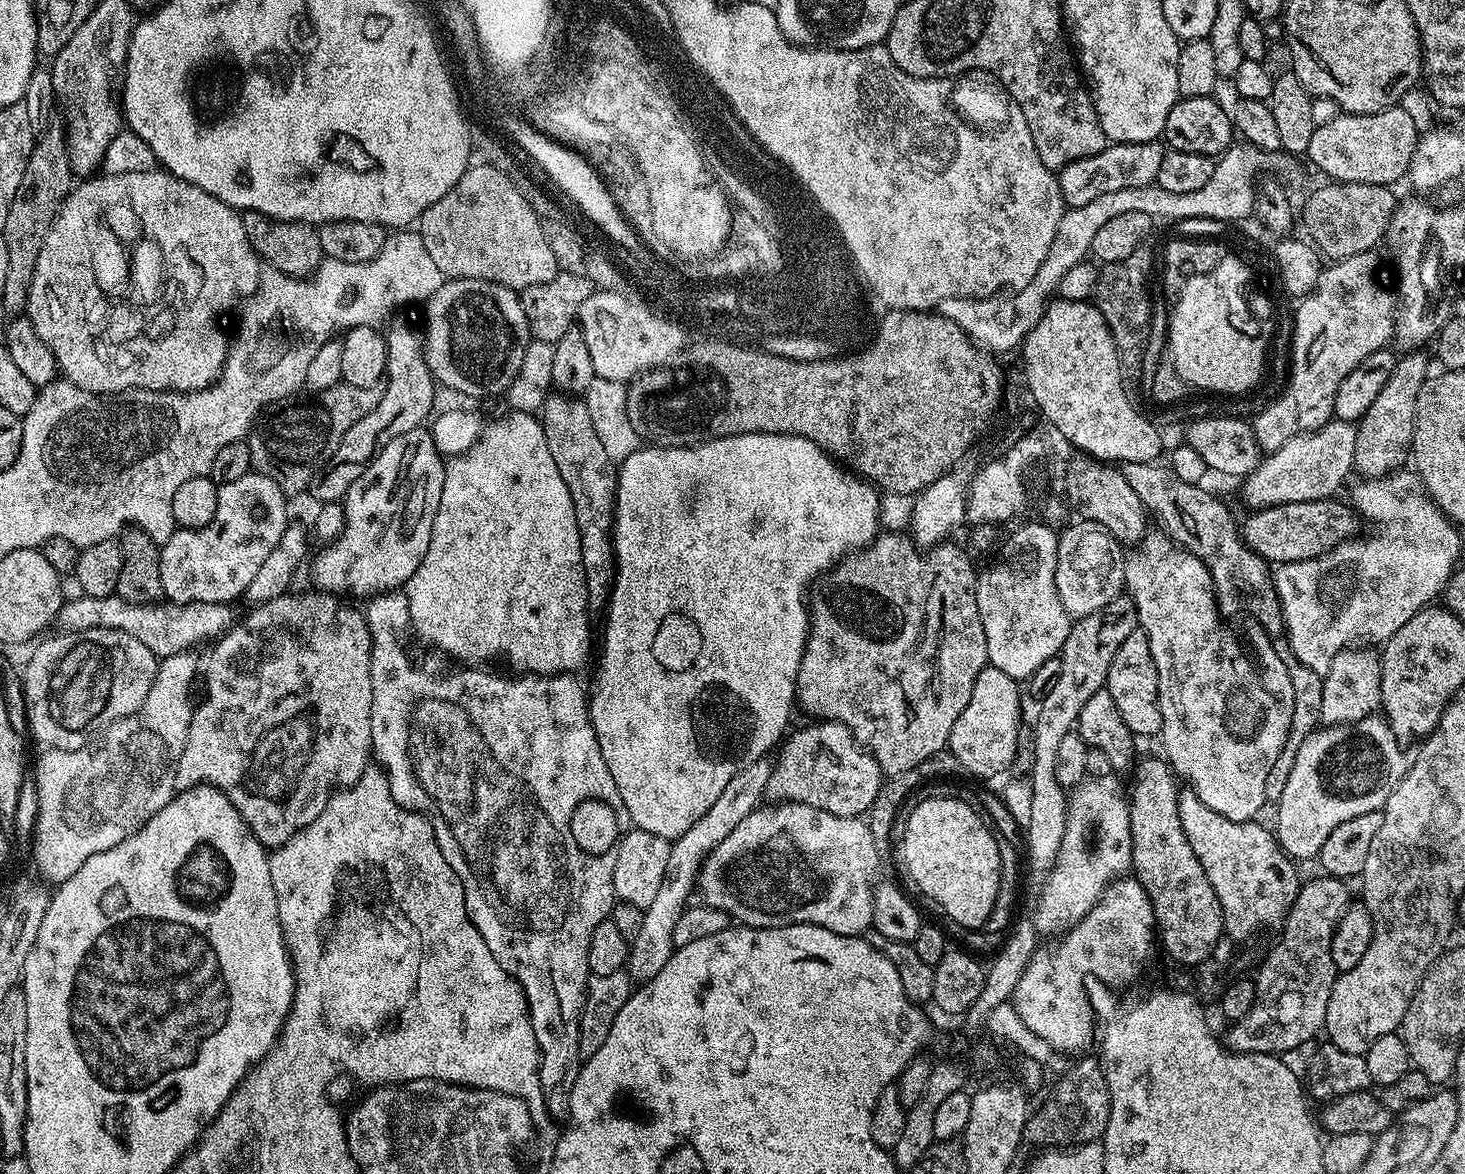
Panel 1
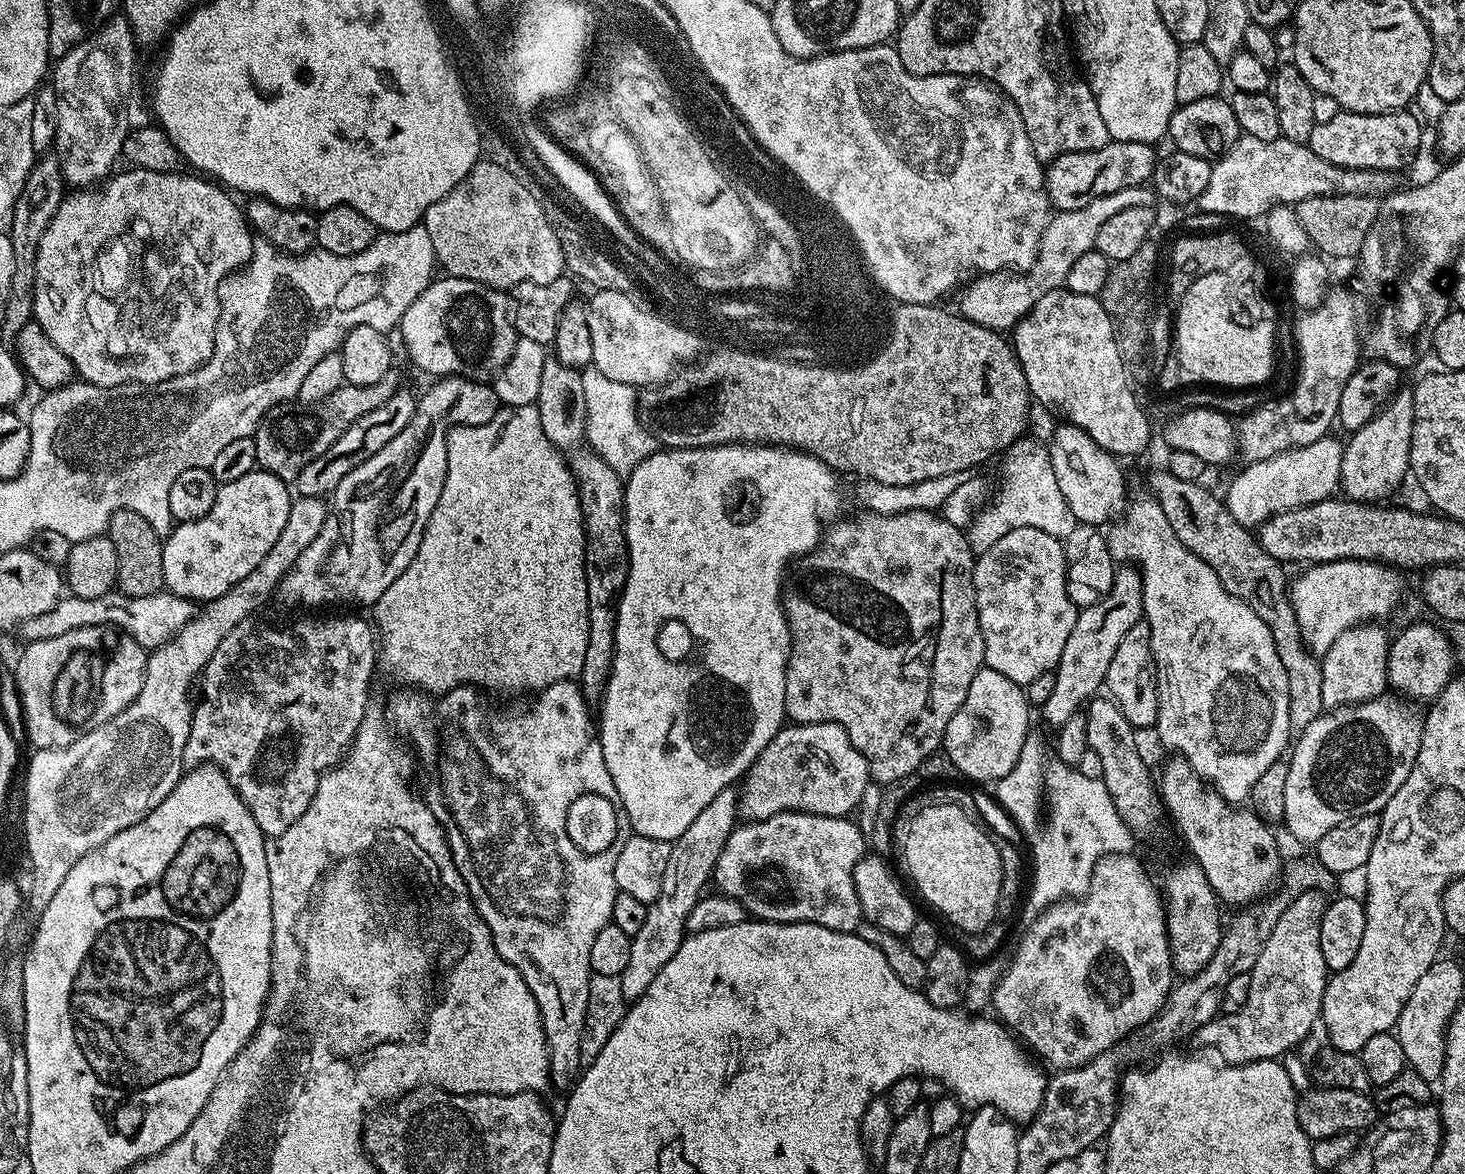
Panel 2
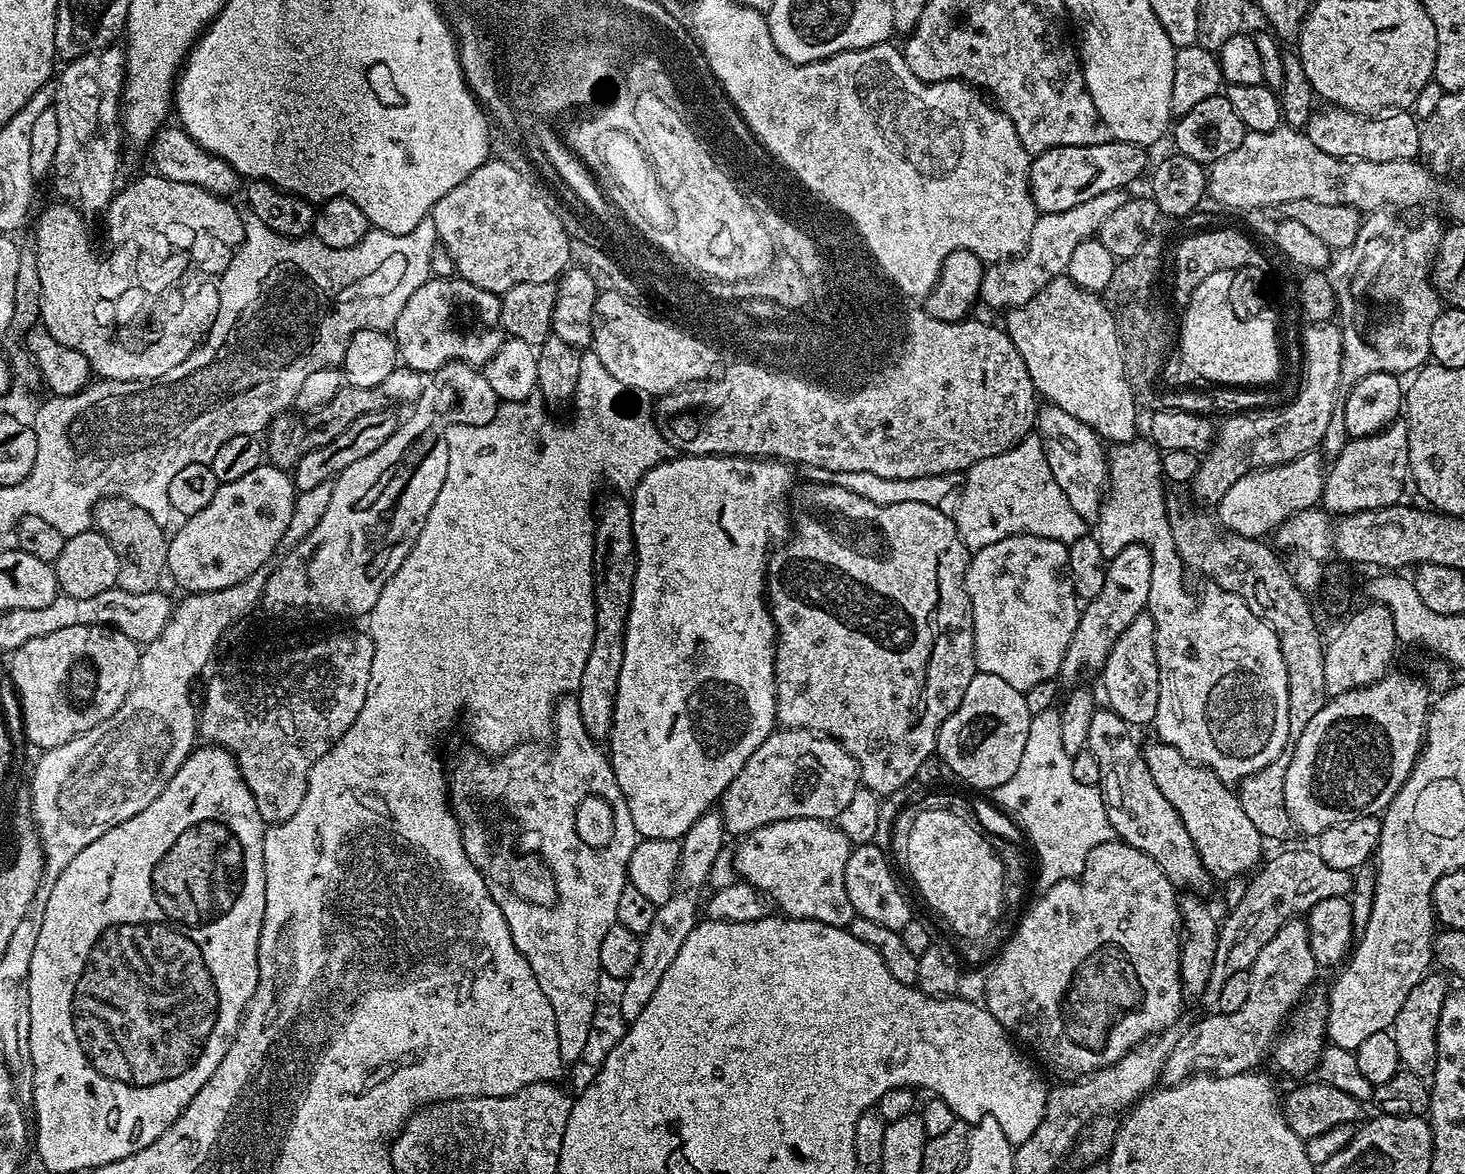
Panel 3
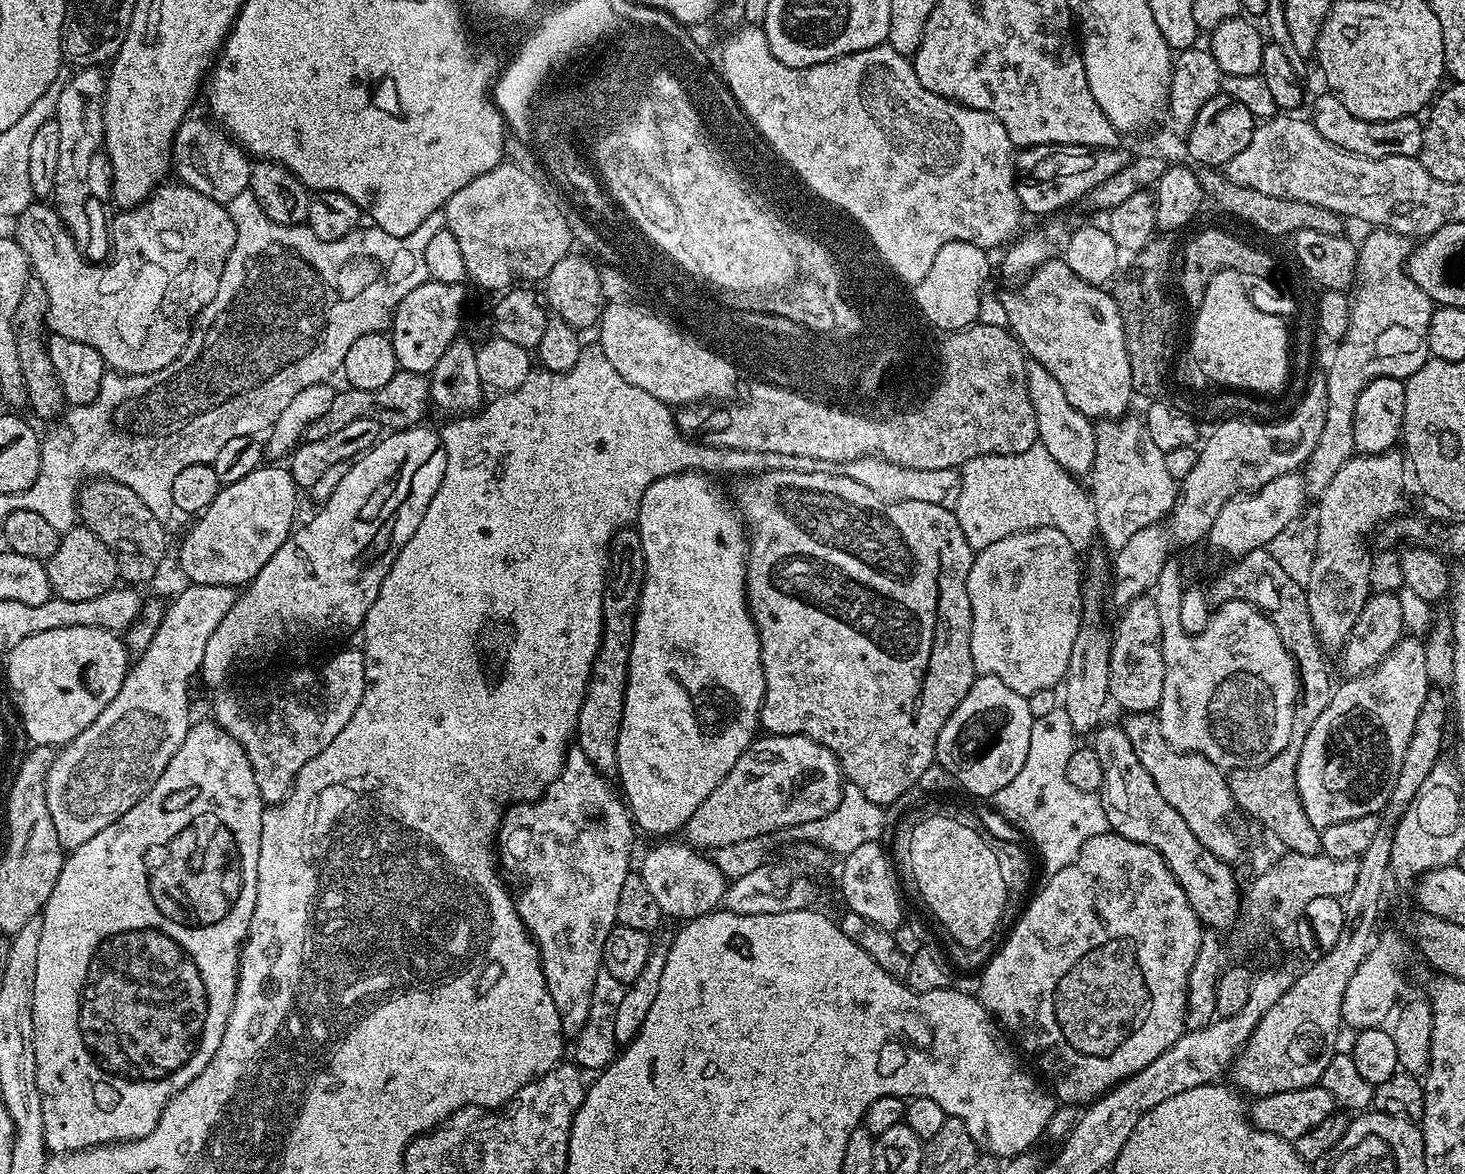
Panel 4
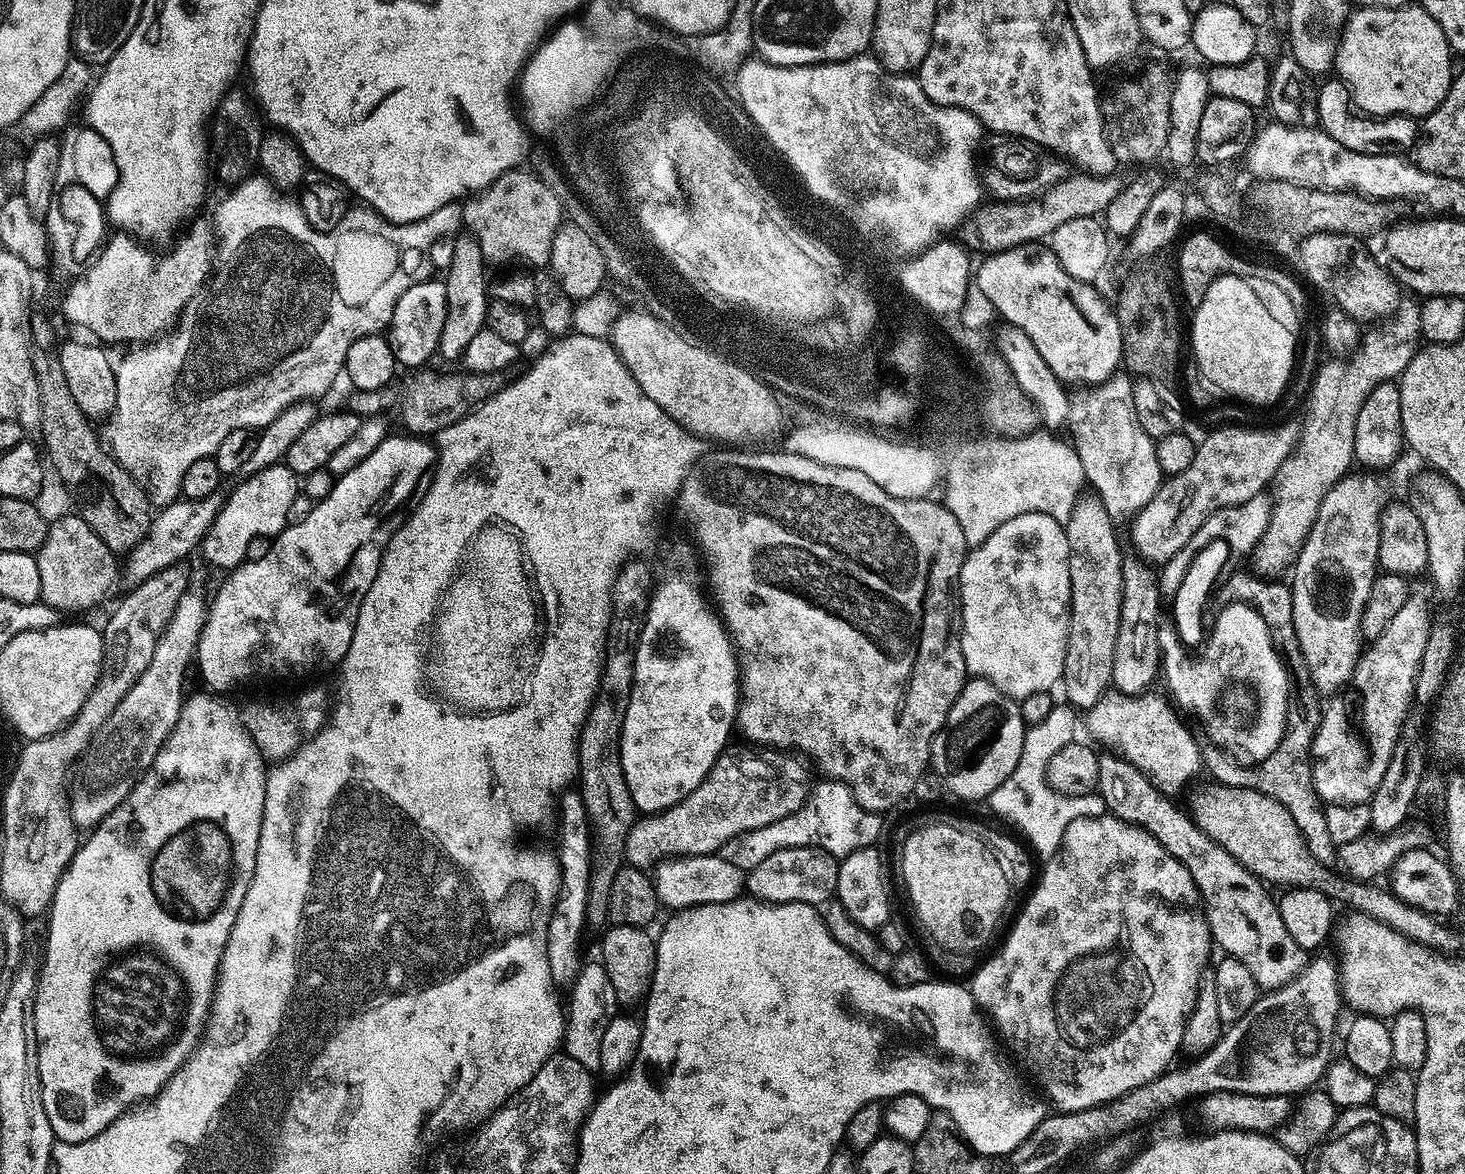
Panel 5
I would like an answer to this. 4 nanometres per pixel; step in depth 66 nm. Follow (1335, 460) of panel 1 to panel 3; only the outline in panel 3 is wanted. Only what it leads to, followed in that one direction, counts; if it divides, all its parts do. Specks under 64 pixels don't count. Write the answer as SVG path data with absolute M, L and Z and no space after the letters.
M1313 450L1297 460L1275 464L1272 468L1262 468L1238 478L1238 482L1234 482L1234 486L1230 486L1230 490L1222 494L1219 504L1215 505L1219 523L1237 536L1264 538L1267 532L1268 535L1275 533L1276 527L1286 522L1286 518L1321 503L1326 475L1323 462L1321 453Z

